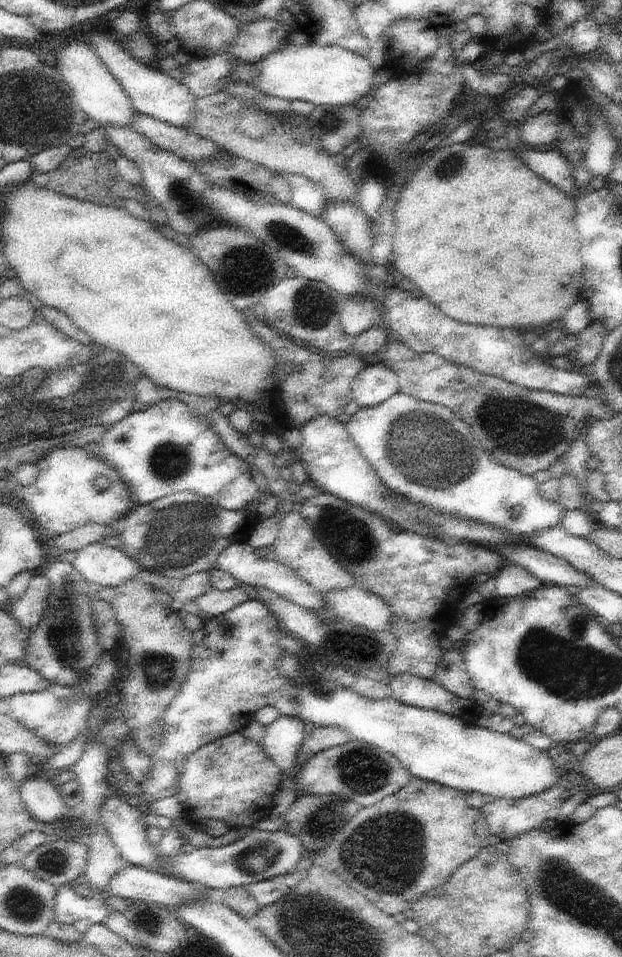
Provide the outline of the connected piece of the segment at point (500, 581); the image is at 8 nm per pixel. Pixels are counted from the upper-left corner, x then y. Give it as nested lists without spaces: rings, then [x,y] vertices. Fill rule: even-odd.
[[[507,562],[496,576],[497,596],[516,597],[534,592],[543,582],[530,574],[526,568]]]

